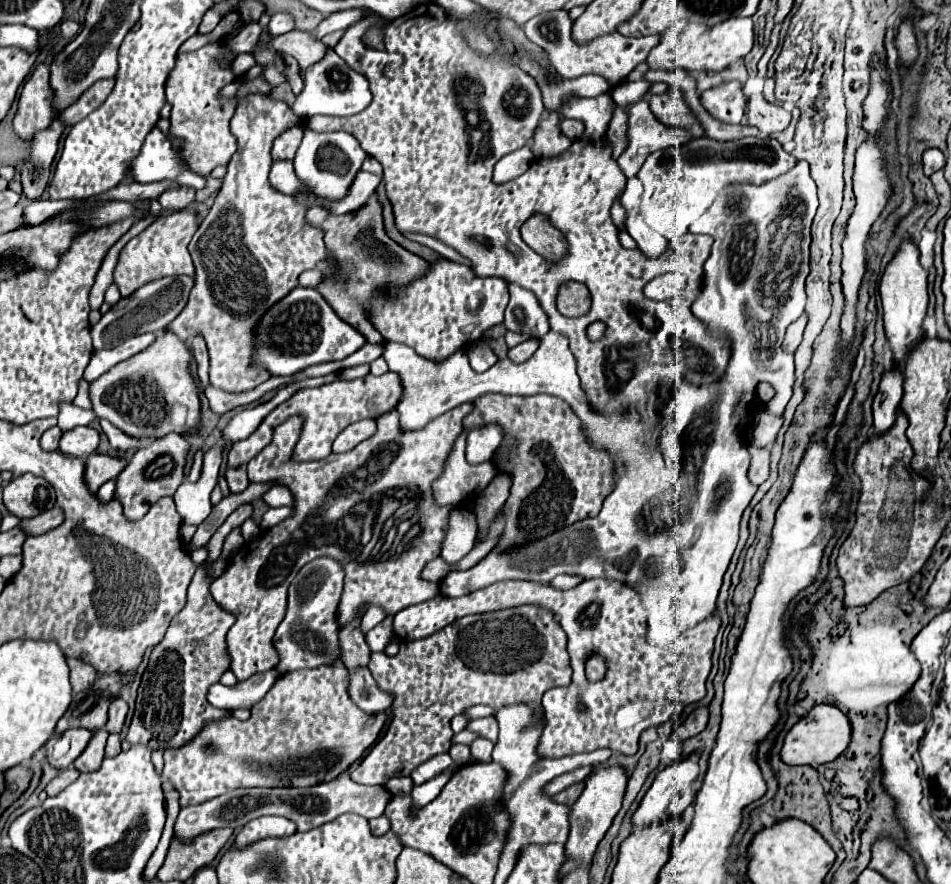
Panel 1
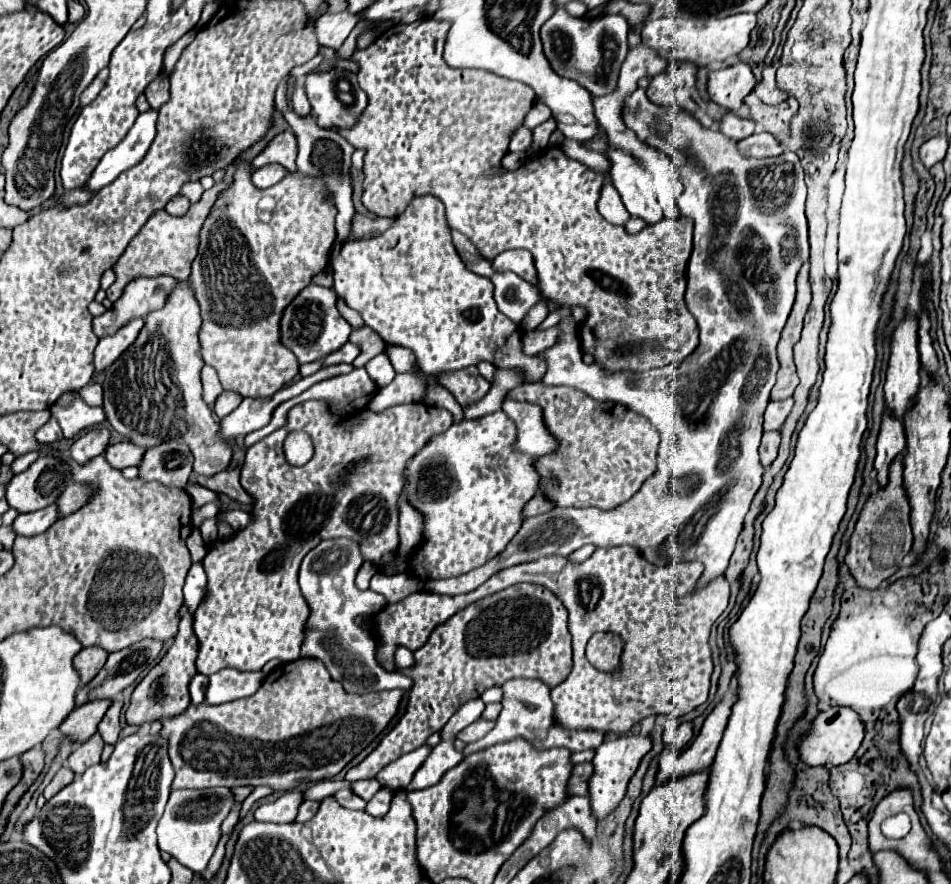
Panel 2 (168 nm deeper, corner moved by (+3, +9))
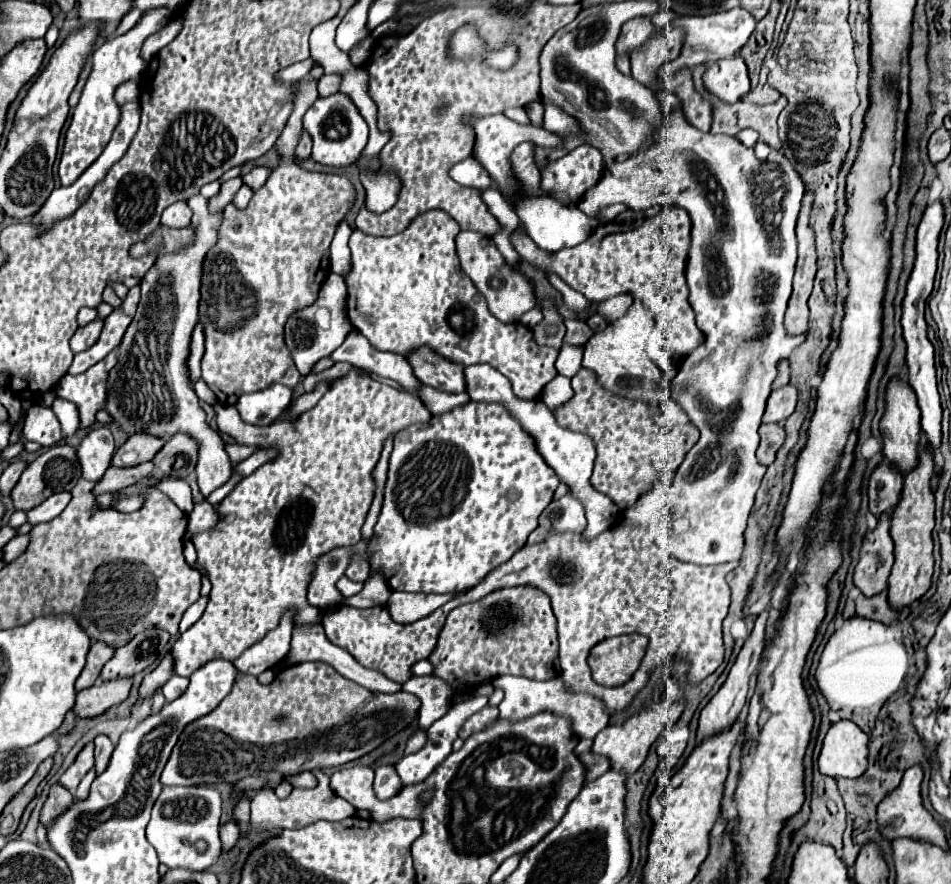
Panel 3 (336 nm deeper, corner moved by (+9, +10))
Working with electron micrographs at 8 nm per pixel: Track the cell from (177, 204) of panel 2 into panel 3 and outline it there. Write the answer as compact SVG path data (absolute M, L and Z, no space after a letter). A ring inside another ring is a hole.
M177 201L173 205L169 205L161 217L161 225L171 227L171 229L183 229L191 223L191 209L185 201Z

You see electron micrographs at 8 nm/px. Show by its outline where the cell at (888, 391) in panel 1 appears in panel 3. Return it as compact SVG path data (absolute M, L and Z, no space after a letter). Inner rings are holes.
M883 461L869 481L869 511L879 519L883 513L891 515L901 499L903 477L887 461Z

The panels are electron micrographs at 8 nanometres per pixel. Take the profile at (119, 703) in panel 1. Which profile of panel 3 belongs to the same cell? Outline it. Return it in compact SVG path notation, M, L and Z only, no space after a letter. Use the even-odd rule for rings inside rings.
M99 735L99 737L95 739L95 773L97 773L97 775L101 775L101 773L107 769L109 757L111 757L113 749L115 749L115 745L109 741L109 737Z

